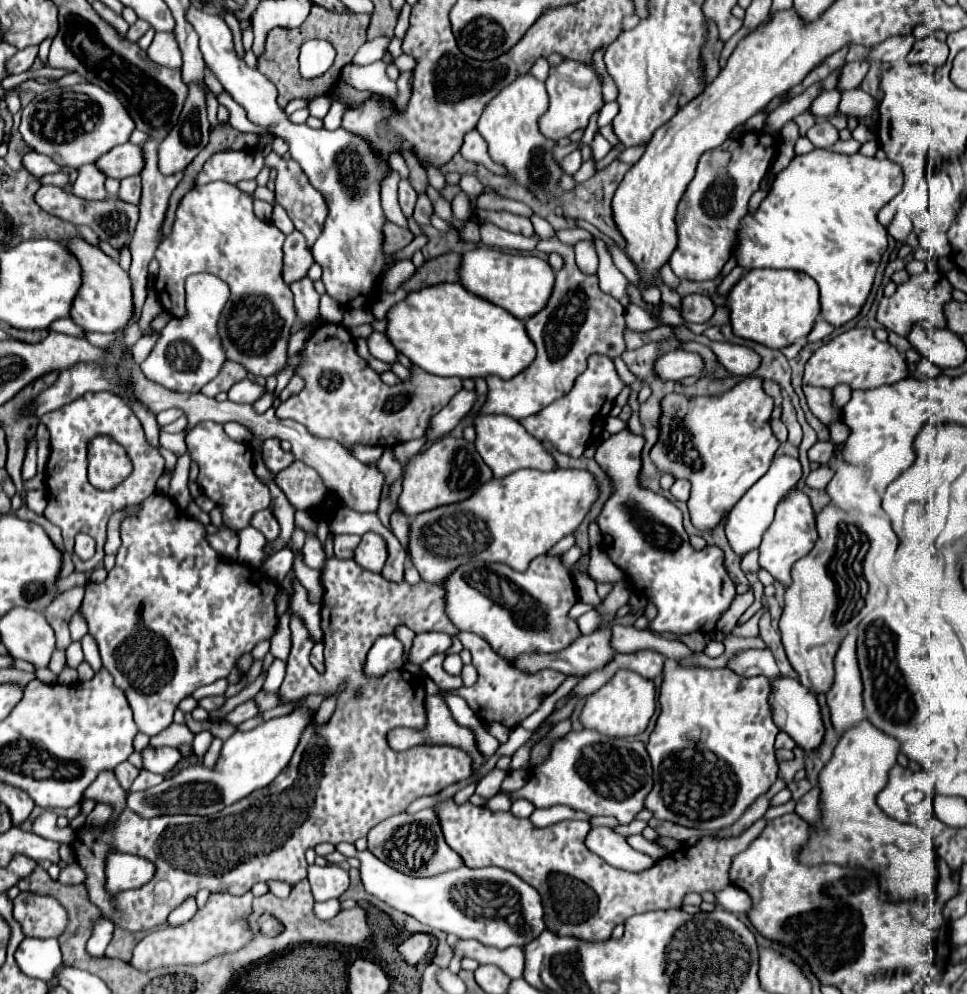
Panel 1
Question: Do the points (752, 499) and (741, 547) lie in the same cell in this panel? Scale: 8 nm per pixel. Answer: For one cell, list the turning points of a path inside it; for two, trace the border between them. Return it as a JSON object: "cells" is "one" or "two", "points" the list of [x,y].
{"cells":"one","points":[[748,523]]}

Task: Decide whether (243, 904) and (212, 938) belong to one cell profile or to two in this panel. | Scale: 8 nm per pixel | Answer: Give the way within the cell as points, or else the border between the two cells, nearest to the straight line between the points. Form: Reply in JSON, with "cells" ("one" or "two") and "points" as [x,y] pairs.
{"cells":"one","points":[[224,918]]}

